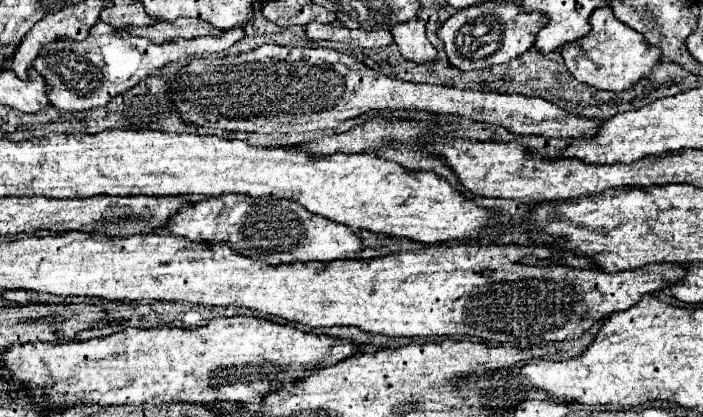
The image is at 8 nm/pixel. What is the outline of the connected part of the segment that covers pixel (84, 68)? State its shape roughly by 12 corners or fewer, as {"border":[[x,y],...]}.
{"border":[[99,21],[57,39],[33,67],[49,103],[89,111],[173,61],[245,37],[153,43]]}

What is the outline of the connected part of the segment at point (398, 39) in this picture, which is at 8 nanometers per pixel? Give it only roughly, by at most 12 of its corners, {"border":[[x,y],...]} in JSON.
{"border":[[419,17],[391,27],[401,55],[415,63],[437,59]]}

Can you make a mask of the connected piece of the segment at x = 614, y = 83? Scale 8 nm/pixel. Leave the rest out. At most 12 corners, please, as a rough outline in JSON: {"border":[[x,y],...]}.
{"border":[[607,5],[561,47],[581,83],[625,91],[661,59]]}

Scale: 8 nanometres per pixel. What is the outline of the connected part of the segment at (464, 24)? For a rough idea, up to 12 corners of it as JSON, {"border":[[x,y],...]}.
{"border":[[513,1],[457,11],[437,35],[451,65],[505,63],[549,19]]}

